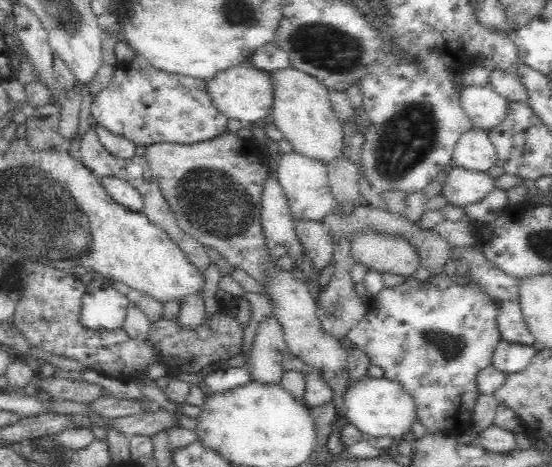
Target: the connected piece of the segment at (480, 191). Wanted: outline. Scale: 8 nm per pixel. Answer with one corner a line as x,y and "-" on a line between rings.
454,167
445,178
442,195
451,204
464,207
483,200
495,189
495,180
486,172

